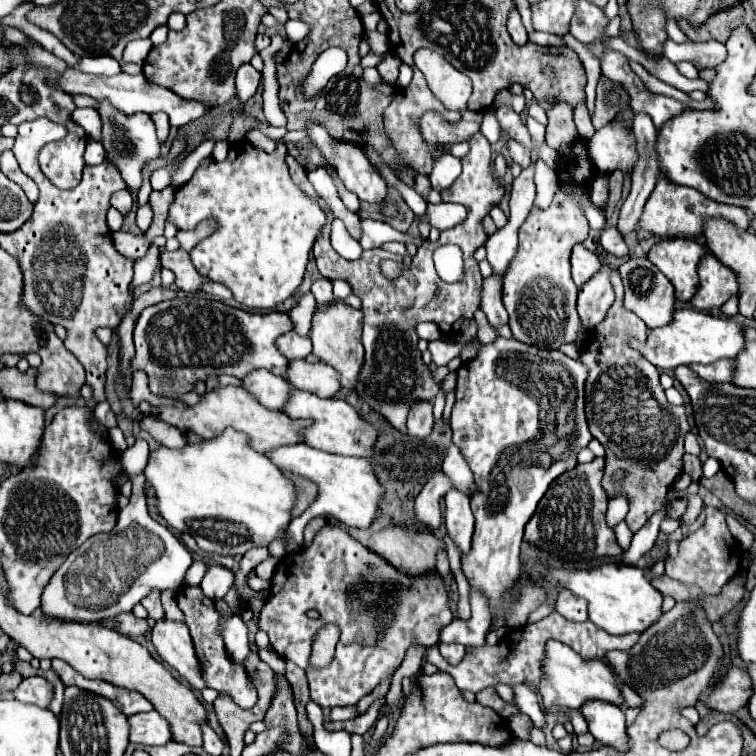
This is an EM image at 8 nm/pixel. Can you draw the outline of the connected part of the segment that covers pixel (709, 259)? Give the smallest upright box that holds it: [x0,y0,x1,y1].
[691,250,739,312]

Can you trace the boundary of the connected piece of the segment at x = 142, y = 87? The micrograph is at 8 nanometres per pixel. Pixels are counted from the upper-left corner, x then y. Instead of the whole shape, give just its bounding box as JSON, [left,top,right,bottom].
[57,68,207,128]

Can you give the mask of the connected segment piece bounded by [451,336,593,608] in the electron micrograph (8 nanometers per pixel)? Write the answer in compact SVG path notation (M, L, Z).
M499 336L493 344L483 346L473 360L463 362L457 376L457 400L451 416L453 442L467 458L477 484L477 492L471 496L471 510L475 514L473 546L469 554L461 558L461 570L469 584L487 596L491 608L503 608L521 576L519 552L525 524L533 516L549 484L571 470L577 464L579 450L593 440L583 410L587 368L561 350L541 350L517 342L515 338L507 340Z

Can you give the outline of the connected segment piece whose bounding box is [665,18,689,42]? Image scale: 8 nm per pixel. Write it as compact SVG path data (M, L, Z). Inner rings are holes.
M667 18L665 30L667 30L667 36L669 36L673 42L689 42L687 34L683 34L683 32L679 30L679 26L677 26L677 22L675 22L673 18Z

